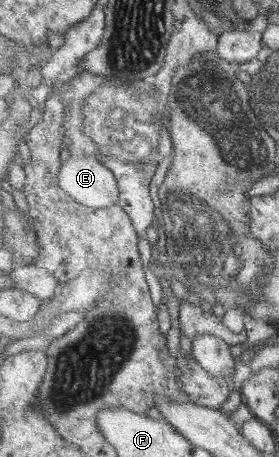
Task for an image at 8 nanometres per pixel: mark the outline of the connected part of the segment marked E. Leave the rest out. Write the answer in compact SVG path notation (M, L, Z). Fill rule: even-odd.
M70 156L61 164L61 187L79 203L103 209L120 203L120 188L114 170L99 157Z

